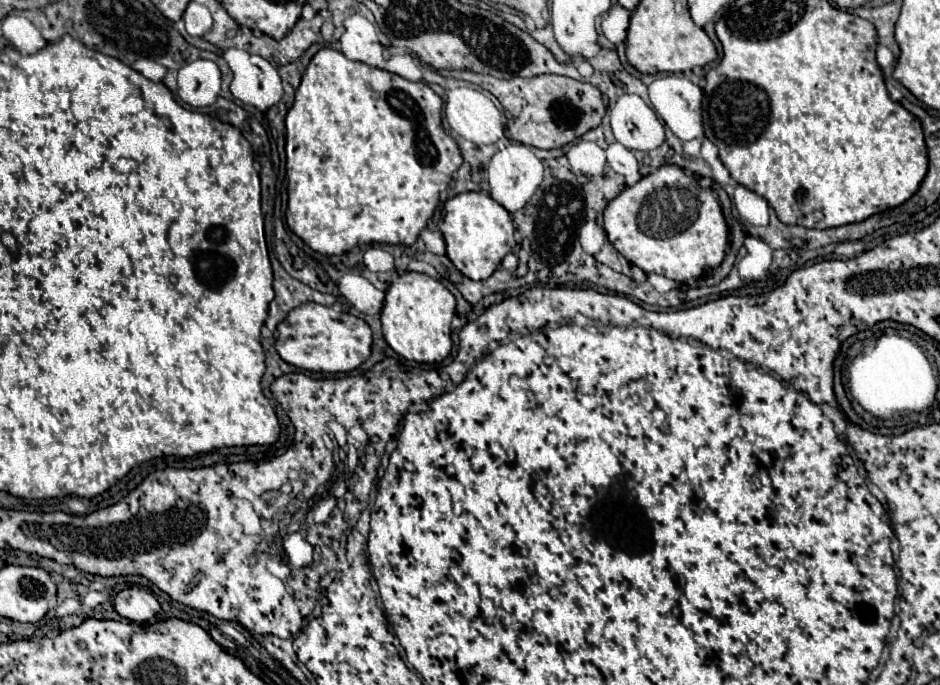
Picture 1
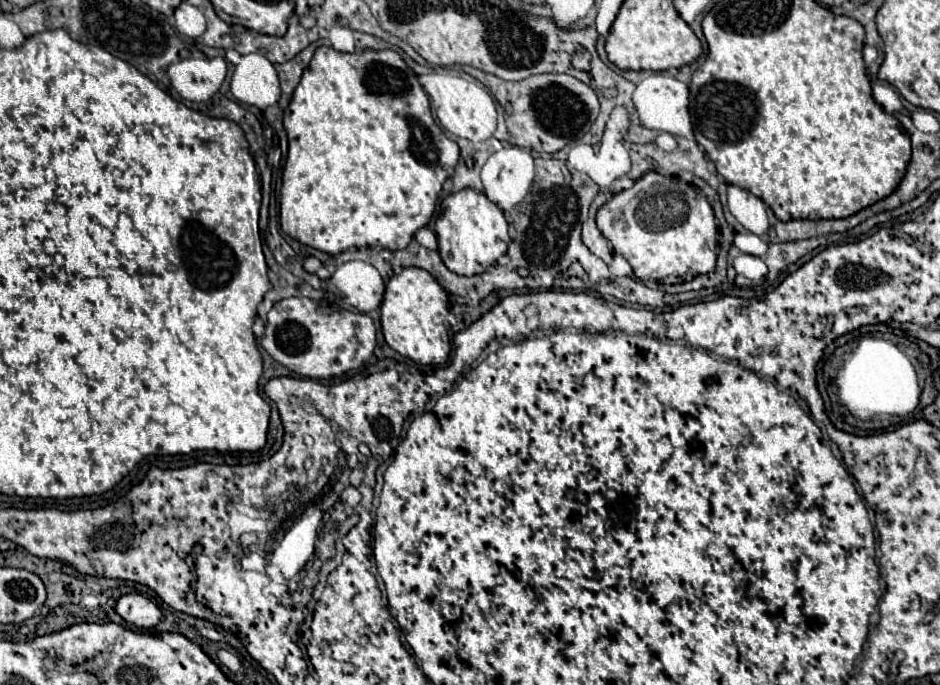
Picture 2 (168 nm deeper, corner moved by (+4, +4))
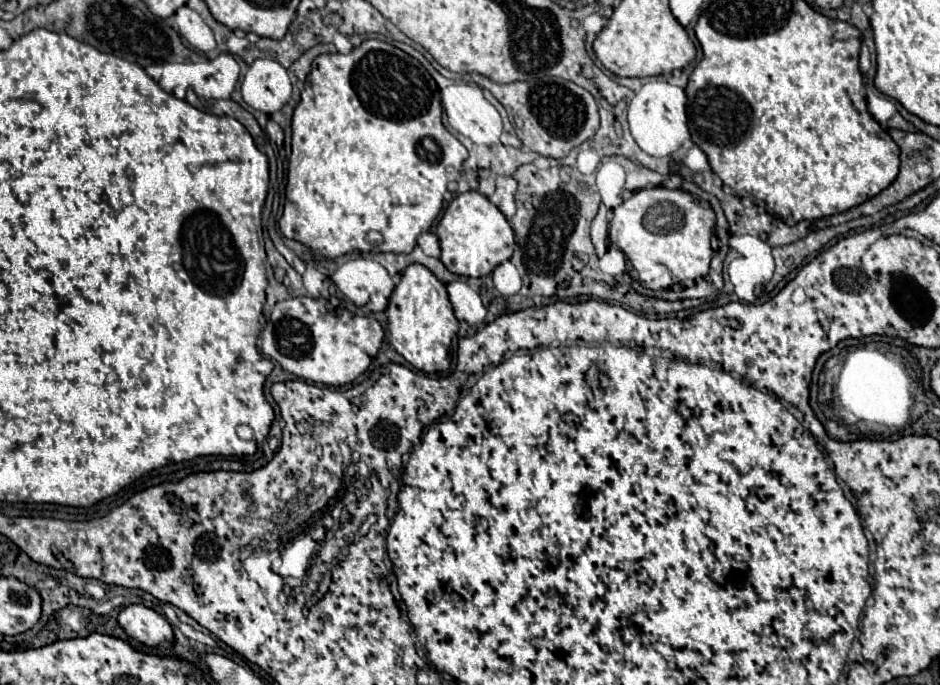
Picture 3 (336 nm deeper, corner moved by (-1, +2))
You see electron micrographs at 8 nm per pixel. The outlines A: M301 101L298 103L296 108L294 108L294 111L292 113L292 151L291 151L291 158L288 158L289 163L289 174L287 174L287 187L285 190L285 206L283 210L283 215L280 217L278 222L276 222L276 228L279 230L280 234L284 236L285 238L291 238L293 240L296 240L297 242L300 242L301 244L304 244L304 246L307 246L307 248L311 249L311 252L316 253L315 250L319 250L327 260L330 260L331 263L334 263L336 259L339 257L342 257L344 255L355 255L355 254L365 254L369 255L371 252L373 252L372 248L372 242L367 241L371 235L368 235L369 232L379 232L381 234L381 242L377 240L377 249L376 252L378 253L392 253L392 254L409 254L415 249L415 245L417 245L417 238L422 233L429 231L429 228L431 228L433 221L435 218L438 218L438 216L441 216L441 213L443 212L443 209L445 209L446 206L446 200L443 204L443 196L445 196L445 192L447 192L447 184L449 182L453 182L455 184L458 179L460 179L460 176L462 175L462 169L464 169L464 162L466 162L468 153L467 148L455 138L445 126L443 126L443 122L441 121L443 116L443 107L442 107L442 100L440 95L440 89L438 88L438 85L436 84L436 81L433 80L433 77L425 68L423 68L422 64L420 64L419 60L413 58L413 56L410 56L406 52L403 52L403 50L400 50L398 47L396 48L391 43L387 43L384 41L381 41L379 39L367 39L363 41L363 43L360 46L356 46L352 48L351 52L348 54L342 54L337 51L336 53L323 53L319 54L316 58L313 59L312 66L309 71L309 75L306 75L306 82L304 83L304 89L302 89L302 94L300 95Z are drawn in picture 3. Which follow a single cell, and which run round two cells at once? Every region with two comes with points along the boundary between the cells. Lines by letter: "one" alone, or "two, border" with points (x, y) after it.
A: one

